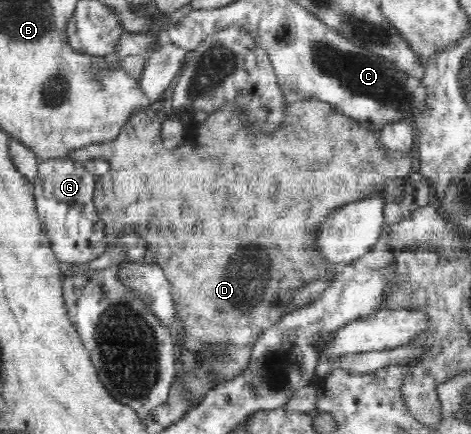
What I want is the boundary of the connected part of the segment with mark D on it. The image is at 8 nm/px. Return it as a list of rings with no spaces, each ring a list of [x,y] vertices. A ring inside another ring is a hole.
[[[316,99],[287,103],[284,117],[282,122],[280,122],[280,128],[274,130],[272,134],[266,134],[266,136],[263,135],[263,132],[255,134],[255,130],[249,126],[247,116],[237,112],[235,104],[224,104],[222,108],[209,113],[204,122],[200,123],[198,128],[196,128],[194,140],[183,142],[176,149],[168,150],[163,145],[159,136],[161,123],[162,120],[149,107],[138,109],[129,116],[122,130],[113,141],[91,144],[80,148],[80,150],[74,149],[67,154],[67,157],[76,162],[102,158],[102,160],[106,160],[110,164],[107,173],[97,176],[93,192],[95,207],[99,216],[105,222],[106,234],[111,236],[113,240],[129,233],[138,233],[140,238],[146,240],[147,247],[156,257],[156,264],[164,271],[164,275],[170,283],[173,302],[176,309],[178,309],[180,329],[182,329],[182,338],[177,343],[177,350],[179,350],[177,356],[179,377],[176,382],[182,385],[182,377],[184,377],[187,386],[183,387],[182,391],[190,399],[192,408],[194,408],[210,389],[218,386],[218,381],[232,380],[234,377],[240,376],[248,368],[255,342],[267,328],[276,324],[286,313],[292,311],[290,304],[292,304],[294,294],[300,290],[299,288],[313,280],[337,274],[339,267],[328,263],[322,255],[318,255],[316,236],[318,236],[319,224],[323,223],[335,208],[380,193],[380,190],[386,184],[386,180],[408,175],[412,168],[413,157],[408,151],[405,153],[390,153],[390,151],[386,151],[380,145],[380,141],[378,141],[378,131],[373,131],[369,125],[342,114],[329,102]]]

